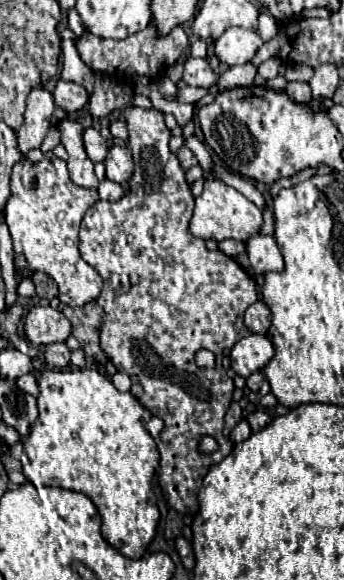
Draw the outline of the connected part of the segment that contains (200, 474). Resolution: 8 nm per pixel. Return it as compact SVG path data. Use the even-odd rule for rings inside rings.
M133 106L123 114L129 128L127 144L133 152L135 172L119 200L99 200L87 210L81 222L79 252L105 282L97 298L99 306L105 310L101 326L103 352L119 372L131 378L131 394L141 402L141 406L165 422L161 442L167 450L161 454L161 482L167 492L167 502L179 514L195 516L199 512L197 494L203 478L213 464L219 464L233 450L233 444L221 432L223 416L231 404L235 384L225 374L221 360L223 350L235 346L239 338L249 334L243 324L243 314L247 306L257 302L257 284L233 258L225 256L221 250L207 250L205 240L195 238L189 232L195 198L189 182L185 180L185 170L181 168L177 156L169 150L171 132L163 122L163 112L155 108L143 110ZM201 348L207 348L215 354L215 368L199 368L195 364L195 352ZM205 436L213 436L221 450L213 454L201 454L199 442Z

